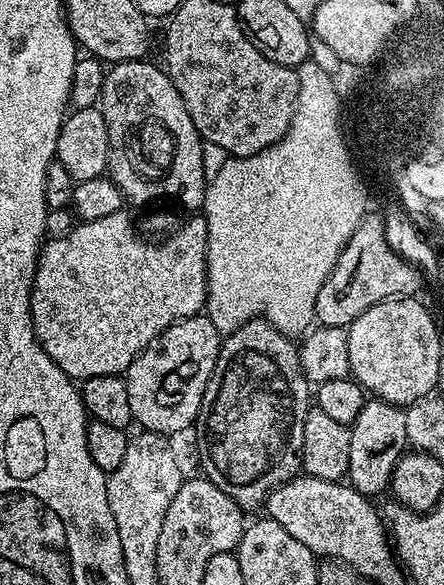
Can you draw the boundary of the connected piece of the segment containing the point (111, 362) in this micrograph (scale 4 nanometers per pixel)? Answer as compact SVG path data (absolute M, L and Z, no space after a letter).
M126 210L108 214L107 217L97 218L96 221L81 221L75 223L75 228L67 236L58 236L47 239L42 246L42 252L38 255L38 269L34 275L34 293L30 296L30 310L34 313L34 333L42 343L42 348L68 374L75 382L85 382L101 376L117 376L125 373L125 370L136 357L145 350L168 326L178 323L179 320L188 320L192 316L199 315L206 306L206 247L208 246L208 230L206 218L202 214L194 214L191 220L183 224L174 224L163 232L141 232L130 221Z

